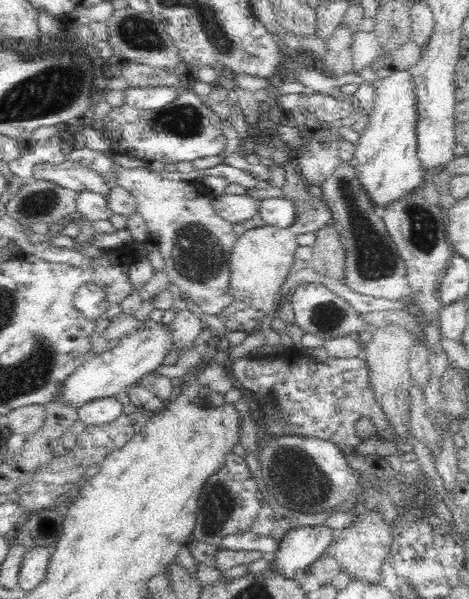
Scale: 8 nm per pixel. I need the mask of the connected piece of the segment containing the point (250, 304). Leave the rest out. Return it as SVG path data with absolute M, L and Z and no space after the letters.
M292 155L292 158L284 164L286 183L282 190L285 198L291 201L306 194L306 208L298 208L296 221L289 228L278 229L266 225L260 229L239 231L239 240L233 247L229 262L231 270L229 291L234 297L234 302L217 315L227 331L242 330L250 333L267 317L266 314L276 311L282 284L296 268L295 253L301 250L297 243L298 236L316 233L332 220L327 204L317 197L310 196L310 193L304 190L307 184L304 176L300 175L297 155Z

